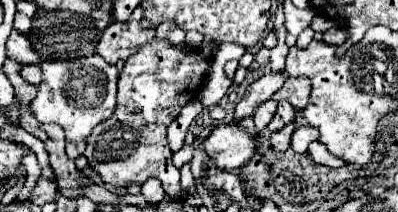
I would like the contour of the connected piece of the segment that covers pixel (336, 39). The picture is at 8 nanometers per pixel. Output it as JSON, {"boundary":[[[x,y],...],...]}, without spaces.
{"boundary":[[[333,27],[323,35],[323,41],[329,45],[341,45],[345,41],[345,29],[343,27]]]}

